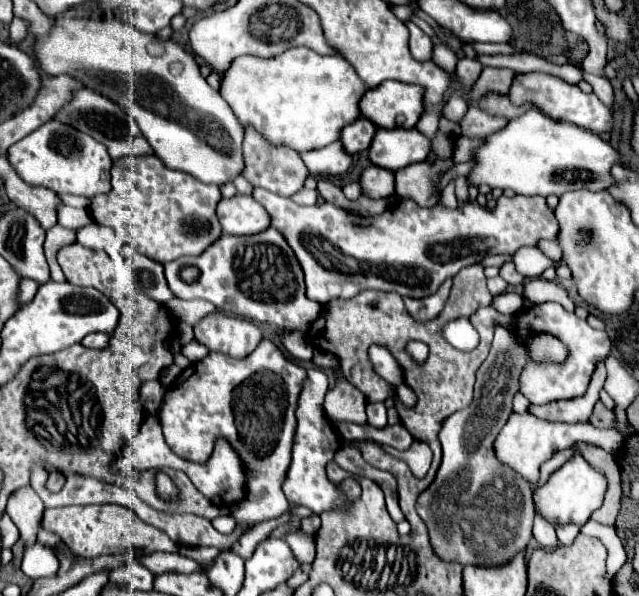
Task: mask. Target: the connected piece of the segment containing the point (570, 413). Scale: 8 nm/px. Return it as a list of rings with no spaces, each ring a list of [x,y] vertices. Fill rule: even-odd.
[[[598,365],[584,397],[570,399],[570,401],[552,401],[552,403],[546,403],[540,407],[530,405],[530,413],[534,413],[536,417],[542,417],[546,421],[570,421],[570,423],[588,421],[592,407],[598,401],[598,393],[604,385],[604,379],[606,379],[606,369],[604,369],[604,365]]]

